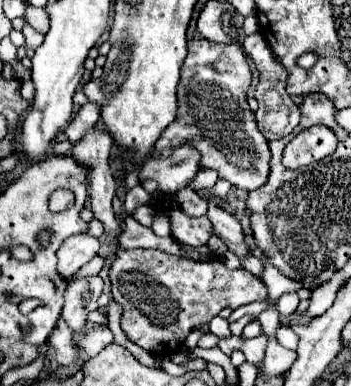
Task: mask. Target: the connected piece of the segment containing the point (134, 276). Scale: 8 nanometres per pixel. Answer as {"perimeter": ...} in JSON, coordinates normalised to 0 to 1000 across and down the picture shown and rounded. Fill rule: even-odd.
{"perimeter":[[[330,640],[319,687],[308,702],[313,733],[319,733],[319,769],[353,795],[348,806],[348,852],[353,863],[399,899],[410,899],[433,920],[479,920],[501,909],[547,852],[575,847],[581,837],[598,837],[610,816],[621,816],[638,795],[678,801],[684,790],[718,785],[718,780],[752,780],[758,775],[758,744],[752,733],[718,712],[701,697],[650,697],[627,671],[604,676],[553,676],[501,666],[450,645],[348,645]]]}

